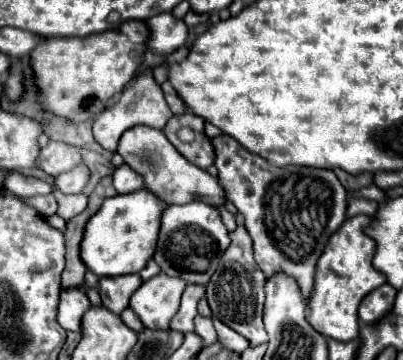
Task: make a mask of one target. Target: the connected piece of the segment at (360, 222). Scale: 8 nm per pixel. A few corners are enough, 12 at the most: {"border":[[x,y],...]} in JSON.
{"border":[[369,216],[347,218],[317,260],[307,320],[325,338],[359,336],[373,272]]}

